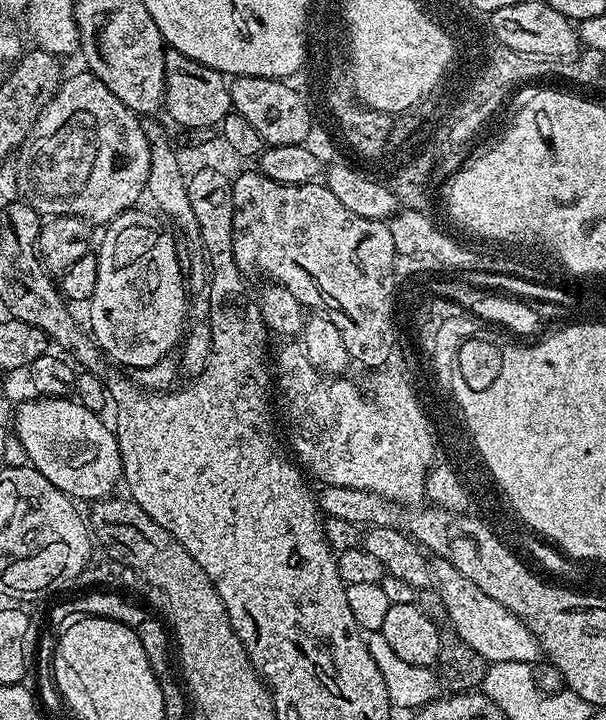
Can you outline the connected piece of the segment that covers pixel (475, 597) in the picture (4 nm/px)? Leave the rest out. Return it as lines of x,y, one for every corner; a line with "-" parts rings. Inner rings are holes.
436,558
431,561
434,588
440,591
440,600
448,611
448,620
452,623
455,635
466,646
478,650
482,658
491,663
522,662
535,665
536,659
542,656
540,642
535,634
502,602
494,602
483,590
478,590
470,578
466,578
450,562

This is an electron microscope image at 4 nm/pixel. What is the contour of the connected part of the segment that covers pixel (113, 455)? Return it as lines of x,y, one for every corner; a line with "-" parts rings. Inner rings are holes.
40,396
36,400
28,400
17,407
14,412
14,436
20,439
20,448
28,455
27,463
36,468
53,484
58,486
73,501
88,500
95,502
111,497
112,487
122,480
120,451
116,441
116,433
100,421
97,413
86,410
78,402
62,396

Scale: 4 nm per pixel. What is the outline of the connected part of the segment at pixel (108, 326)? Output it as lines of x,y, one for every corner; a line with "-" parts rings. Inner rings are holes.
126,211
116,216
103,229
104,237
98,240
96,252
98,282
94,282
94,294
86,304
89,320
87,323
90,325
92,339
109,361
128,370
154,366
181,343
186,332
184,315
188,312
188,306
190,307
189,297
184,290
182,260
181,257
180,260
176,257
177,237
171,232
172,237
164,229
165,221
159,215
151,216
148,212
140,211

